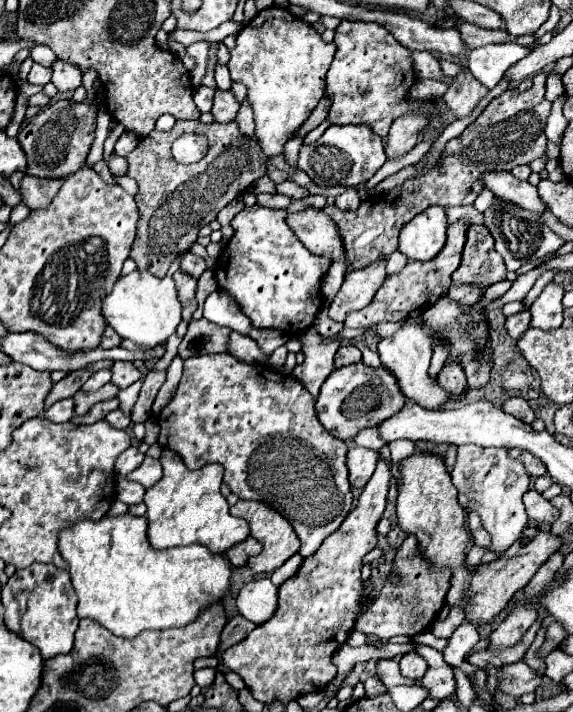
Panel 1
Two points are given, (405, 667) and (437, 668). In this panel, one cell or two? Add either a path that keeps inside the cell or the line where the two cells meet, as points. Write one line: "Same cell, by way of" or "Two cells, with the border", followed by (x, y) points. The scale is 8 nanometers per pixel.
Two cells, with the border (414, 651), (416, 654), (419, 654), (419, 656), (422, 656), (425, 659), (425, 663), (428, 664), (428, 670), (425, 673), (424, 677), (420, 680)

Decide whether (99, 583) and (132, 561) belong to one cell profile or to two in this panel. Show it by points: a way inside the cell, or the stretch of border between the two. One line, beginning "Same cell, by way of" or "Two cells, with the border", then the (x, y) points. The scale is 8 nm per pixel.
Same cell, by way of (117, 579)

